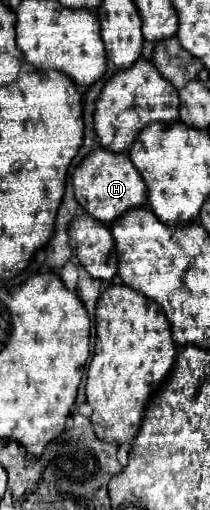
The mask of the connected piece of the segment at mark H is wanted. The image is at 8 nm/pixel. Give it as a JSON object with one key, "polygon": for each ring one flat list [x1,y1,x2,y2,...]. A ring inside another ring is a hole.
{"polygon":[[107,148,93,150,81,162,81,166,77,166,73,174,73,188,75,188,75,198,79,206,85,210,85,214,89,214,91,218,95,218,105,226,121,218,125,212,147,204,147,186,137,168,133,166,133,162,129,160,129,156,109,152]]}

